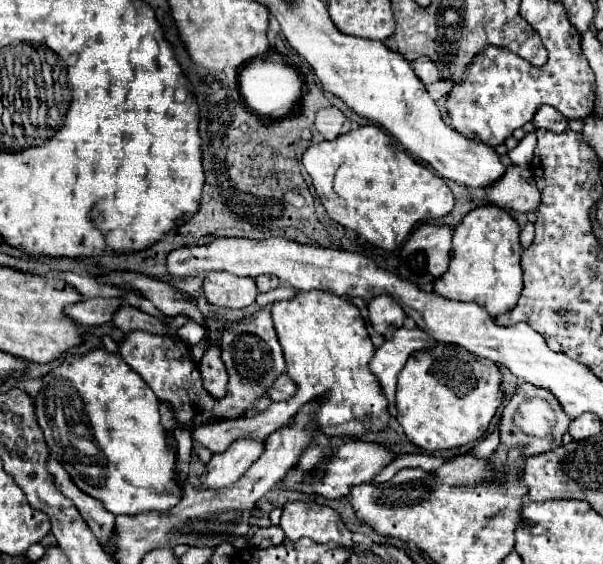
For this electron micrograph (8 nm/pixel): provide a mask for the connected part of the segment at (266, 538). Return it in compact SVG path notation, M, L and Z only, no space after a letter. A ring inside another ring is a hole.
M271 526L271 528L257 528L249 542L251 542L251 546L267 548L267 546L281 544L283 538L285 538L285 534L281 532L281 528L279 528L279 526Z

